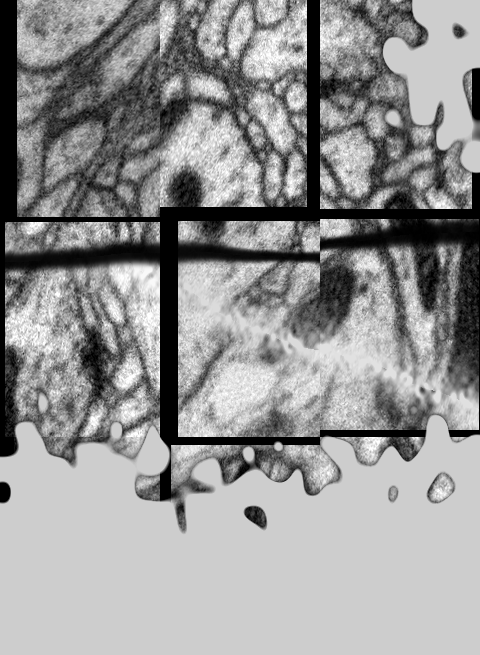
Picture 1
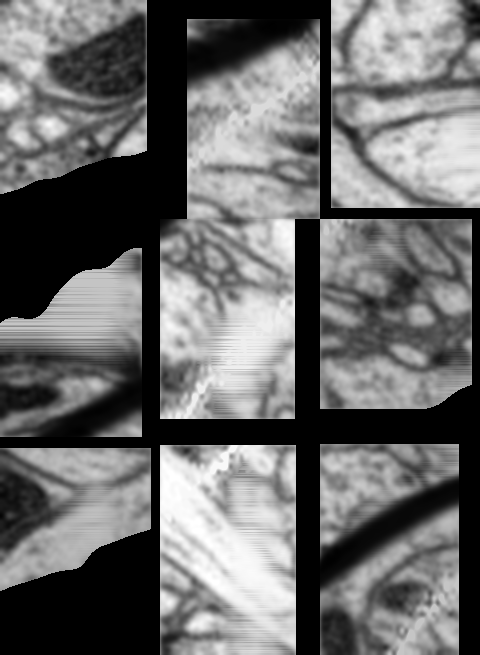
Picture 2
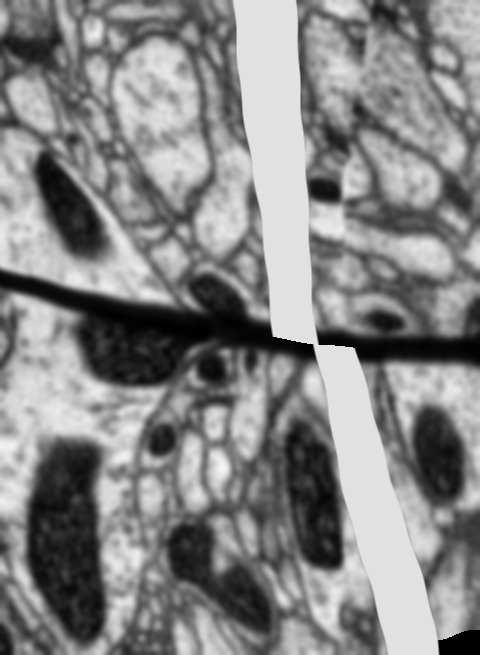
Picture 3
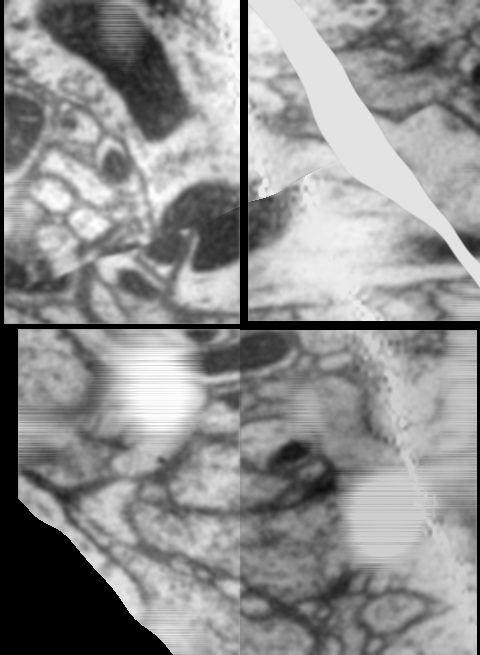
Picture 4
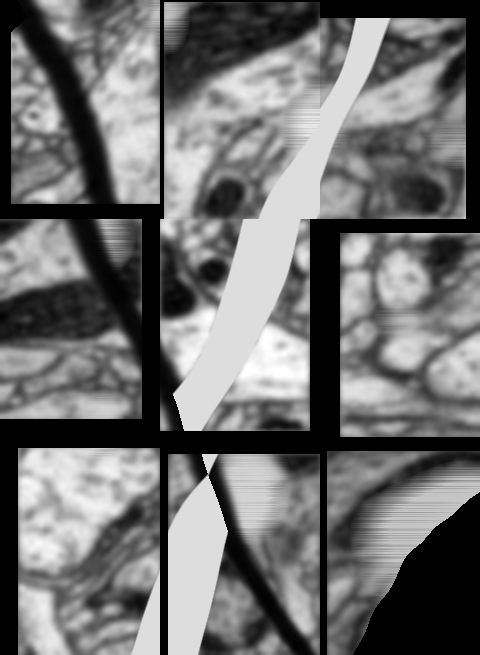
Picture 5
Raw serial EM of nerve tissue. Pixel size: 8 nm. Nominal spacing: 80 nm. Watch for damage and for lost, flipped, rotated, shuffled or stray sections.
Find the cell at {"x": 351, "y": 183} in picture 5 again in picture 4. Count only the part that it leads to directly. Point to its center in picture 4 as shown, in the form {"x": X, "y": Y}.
{"x": 87, "y": 184}

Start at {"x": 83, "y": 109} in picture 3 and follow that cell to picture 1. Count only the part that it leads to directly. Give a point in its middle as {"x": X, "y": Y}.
{"x": 314, "y": 244}

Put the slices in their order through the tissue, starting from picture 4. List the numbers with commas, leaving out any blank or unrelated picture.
4, 3, 5, 2, 1

